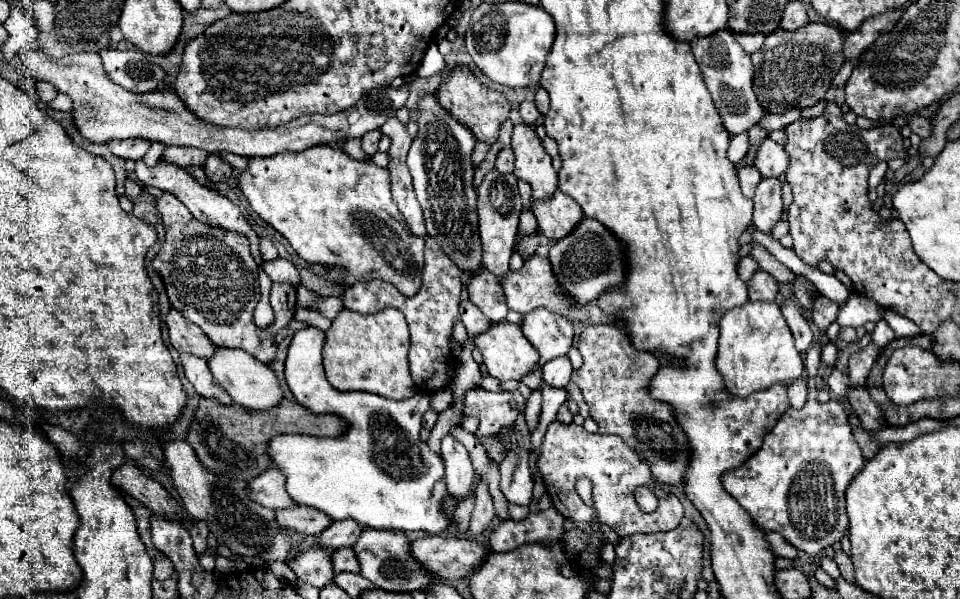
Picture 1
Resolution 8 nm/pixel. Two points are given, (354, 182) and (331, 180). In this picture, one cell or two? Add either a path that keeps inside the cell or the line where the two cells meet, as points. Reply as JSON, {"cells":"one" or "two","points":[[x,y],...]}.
{"cells":"one","points":[[343,180]]}

